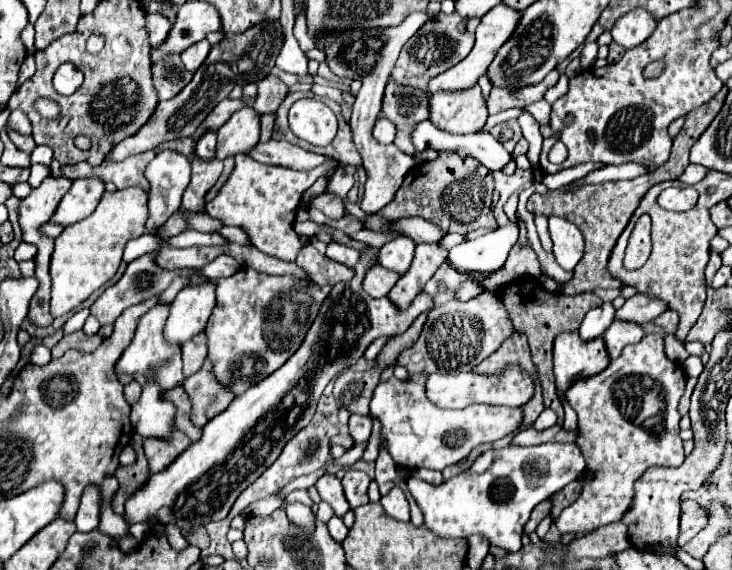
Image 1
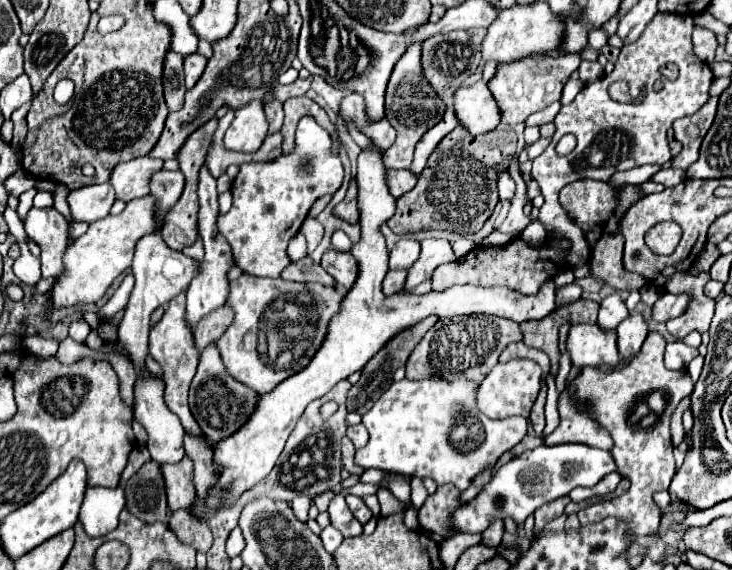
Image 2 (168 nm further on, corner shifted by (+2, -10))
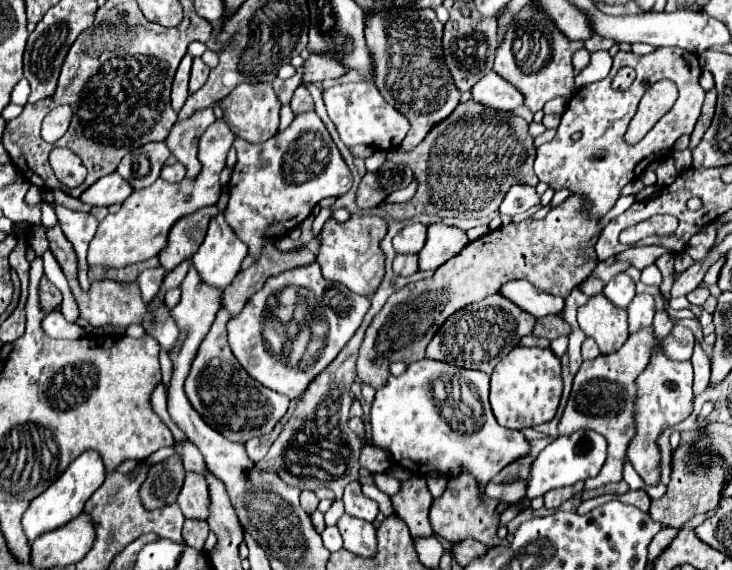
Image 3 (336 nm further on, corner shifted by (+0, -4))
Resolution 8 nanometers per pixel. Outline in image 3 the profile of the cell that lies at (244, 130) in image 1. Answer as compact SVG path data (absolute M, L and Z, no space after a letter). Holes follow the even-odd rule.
M241 82L227 98L221 100L221 108L223 108L223 118L227 120L235 136L247 142L265 142L277 134L281 102L277 100L269 82L259 82L259 84Z

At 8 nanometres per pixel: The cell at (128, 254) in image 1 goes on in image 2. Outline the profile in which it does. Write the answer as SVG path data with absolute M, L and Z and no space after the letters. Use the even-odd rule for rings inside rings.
M129 272L129 274L125 276L125 280L121 282L121 286L117 288L117 292L113 294L113 298L111 298L99 312L101 312L101 314L107 314L107 316L113 316L113 314L117 314L119 310L123 310L125 304L127 304L127 300L129 300L129 294L131 294L131 290L133 290L133 284L135 284L135 278L133 278L133 274Z

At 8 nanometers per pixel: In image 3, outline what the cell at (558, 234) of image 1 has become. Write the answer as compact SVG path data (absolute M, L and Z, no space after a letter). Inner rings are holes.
M655 48L651 54L637 56L633 52L617 52L613 58L613 68L607 78L583 86L569 100L567 110L561 116L557 136L537 148L535 174L541 182L547 182L553 190L571 190L573 194L585 194L585 210L603 218L621 196L623 186L639 178L647 164L665 158L671 152L675 140L681 134L691 134L705 98L705 90L699 86L701 66L695 54L677 48ZM621 66L631 66L637 72L635 82L623 94L607 94L607 86ZM669 78L679 88L679 98L673 108L659 118L659 122L647 132L647 136L637 144L625 142L625 130L637 112L639 100L643 98L649 84ZM573 132L581 132L579 140L571 140Z

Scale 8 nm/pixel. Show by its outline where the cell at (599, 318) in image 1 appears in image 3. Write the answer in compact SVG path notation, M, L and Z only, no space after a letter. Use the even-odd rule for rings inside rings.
M617 274L605 288L603 288L605 298L613 302L617 308L627 308L629 302L635 298L635 284L627 274Z

